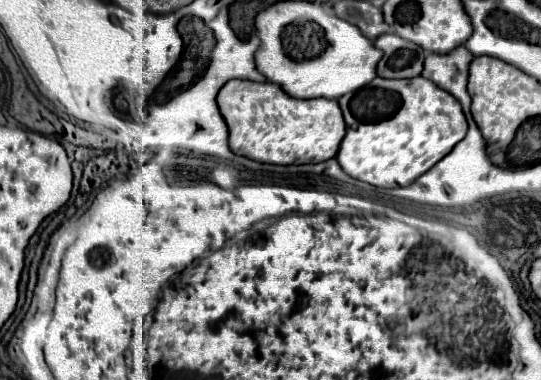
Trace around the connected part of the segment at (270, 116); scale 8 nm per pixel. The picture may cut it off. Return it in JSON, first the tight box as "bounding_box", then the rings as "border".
{"bounding_box":[218,80,346,164],"border":[[[228,80],[218,92],[220,112],[224,108],[224,120],[228,124],[228,144],[234,154],[246,156],[266,164],[316,164],[336,156],[338,146],[344,138],[346,124],[336,100],[314,98],[314,100],[298,100],[288,96],[278,84],[272,82],[250,82],[250,80]]]}

